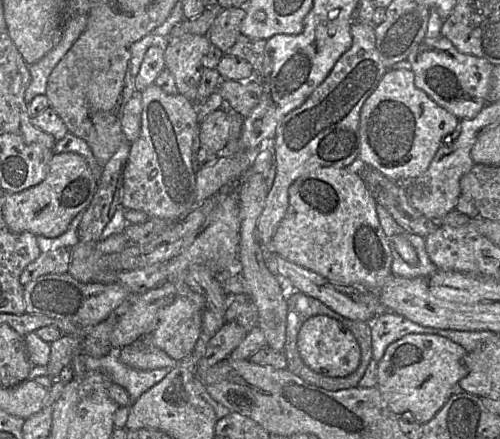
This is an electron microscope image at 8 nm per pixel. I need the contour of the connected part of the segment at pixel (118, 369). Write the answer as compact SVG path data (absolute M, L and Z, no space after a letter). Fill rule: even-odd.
M117 352L95 358L85 353L77 353L71 361L75 379L81 378L85 371L102 371L111 382L124 387L131 400L136 401L143 393L163 380L174 368L165 367L155 370L134 369L118 358Z

